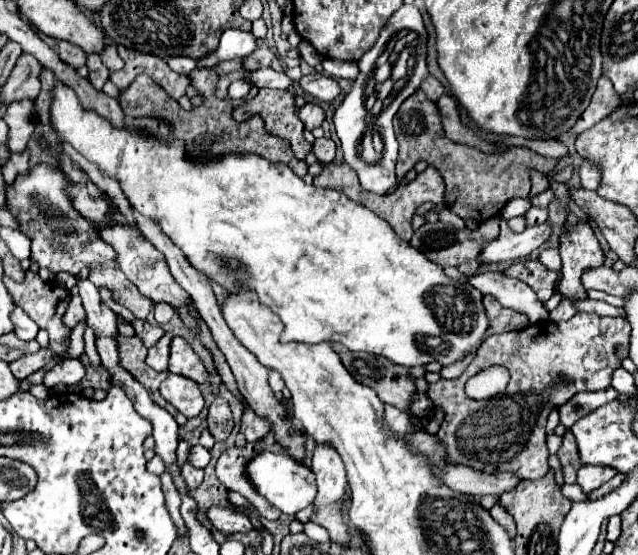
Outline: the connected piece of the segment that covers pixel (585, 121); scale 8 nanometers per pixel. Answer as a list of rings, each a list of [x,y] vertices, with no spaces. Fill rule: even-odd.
[[[601,76],[599,78],[599,84],[597,84],[597,90],[591,98],[591,104],[589,108],[579,116],[579,120],[575,122],[575,126],[569,130],[569,134],[575,134],[579,136],[581,132],[589,130],[593,124],[597,124],[599,120],[603,120],[615,106],[621,104],[621,96],[615,92],[613,84],[609,82],[609,78]]]

